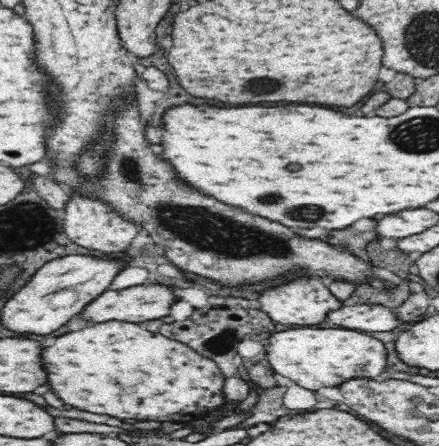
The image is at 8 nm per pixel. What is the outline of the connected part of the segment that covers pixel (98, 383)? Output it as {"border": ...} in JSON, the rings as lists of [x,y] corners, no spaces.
{"border":[[[106,321],[90,325],[80,331],[66,333],[54,341],[54,345],[42,351],[44,369],[48,373],[50,389],[70,407],[110,415],[116,419],[138,421],[178,421],[186,423],[225,405],[222,388],[225,377],[220,368],[207,357],[192,351],[188,345],[154,335],[140,325],[124,321]]]}

